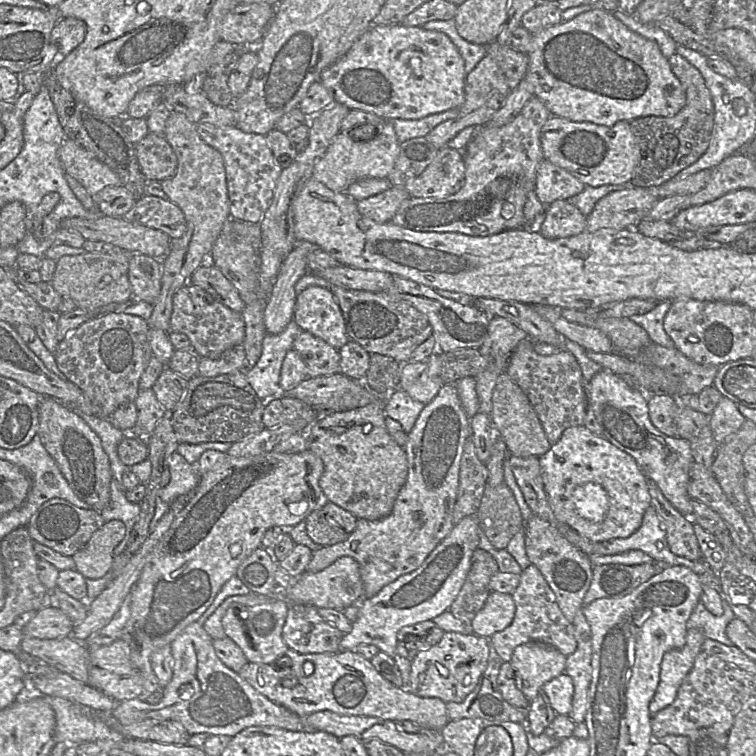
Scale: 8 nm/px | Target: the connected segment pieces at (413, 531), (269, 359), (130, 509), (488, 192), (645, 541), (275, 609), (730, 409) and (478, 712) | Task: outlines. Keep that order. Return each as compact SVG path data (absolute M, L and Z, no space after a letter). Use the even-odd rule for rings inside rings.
M444 384L420 412L404 446L408 475L392 512L379 520L358 519L356 528L340 543L313 552L306 572L319 572L337 559L349 557L359 566L364 597L376 595L400 576L418 569L453 528L452 513L459 485L460 461L470 419L464 411L456 386Z
M291 320L282 332L265 335L258 361L245 374L246 380L262 401L280 394L279 380L283 360L301 332L296 322Z
M112 478L110 483L110 502L100 514L105 523L111 520L119 520L125 525L125 536L114 549L115 557L115 555L122 553L128 544L131 531L140 515L140 503L128 501L123 485L122 488L119 488L117 482Z
M537 97L530 99L520 113L508 124L500 127L478 127L463 150L465 183L455 194L445 198L413 198L404 200L391 222L403 228L420 232L456 232L485 237L503 231L523 228L524 206L528 194L535 190L537 169L545 160L541 146L541 130L552 117L546 105Z
M652 506L645 511L641 526L633 534L626 538L596 543L594 555L613 555L630 550L641 550L655 561L662 560L671 566L684 566L698 575L711 569L703 559L690 560L678 556L670 550L665 525Z
M278 597L262 604L230 607L222 618L222 627L226 637L241 648L248 662L276 666L282 663L280 659L285 657L289 650L282 638L282 629L289 606L290 604L283 597Z
M722 396L710 415L710 428L717 444L721 444L726 437L738 431L744 422L745 418L739 412L737 405Z
M490 644L487 667L474 690L463 702L446 703L449 720L481 718L526 724L527 709L512 706L498 691L497 677L503 663L493 645Z

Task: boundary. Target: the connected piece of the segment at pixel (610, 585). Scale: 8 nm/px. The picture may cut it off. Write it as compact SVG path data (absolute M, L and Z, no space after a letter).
M604 564L593 567L591 584L583 599L584 606L600 598L618 598L648 581L658 570L655 564Z

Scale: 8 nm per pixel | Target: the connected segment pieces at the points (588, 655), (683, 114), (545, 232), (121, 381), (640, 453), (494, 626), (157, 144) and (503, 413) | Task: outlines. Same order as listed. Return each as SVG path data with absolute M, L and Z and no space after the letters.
M583 608L577 612L571 624L574 628L577 648L574 653L567 656L565 673L574 683L572 710L569 717L575 724L579 724L585 721L592 680L592 632Z
M673 54L668 58L671 69L681 82L686 102L684 107L672 117L645 116L630 121L632 133L640 148L640 160L637 164L629 185L641 188L657 187L672 179L677 173L697 161L707 150L714 128L714 104L701 73L683 56Z
M556 200L546 206L540 234L548 239L566 238L586 232L587 217L568 200Z
M110 313L83 323L59 342L54 353L59 370L97 407L99 417L109 419L120 405L136 399L140 377L153 356L149 329L139 316Z
M602 369L586 384L586 407L593 410L602 435L631 455L645 476L657 484L670 503L692 520L692 498L687 488L690 467L695 461L690 442L679 437L669 437L652 424L646 395L630 386L619 375Z
M491 592L470 625L474 635L489 639L507 628L515 615L515 603L510 594Z
M149 132L135 148L141 173L147 182L161 182L175 175L177 156L164 135Z
M502 373L497 378L492 394L490 419L495 434L502 438L508 452L513 456L540 457L545 454L552 445L548 441L542 424L527 395L506 373Z

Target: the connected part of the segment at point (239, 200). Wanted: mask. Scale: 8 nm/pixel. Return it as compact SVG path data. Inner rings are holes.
M197 124L202 140L215 148L223 157L231 219L257 224L271 204L282 167L267 144L266 136L246 133L239 128Z

